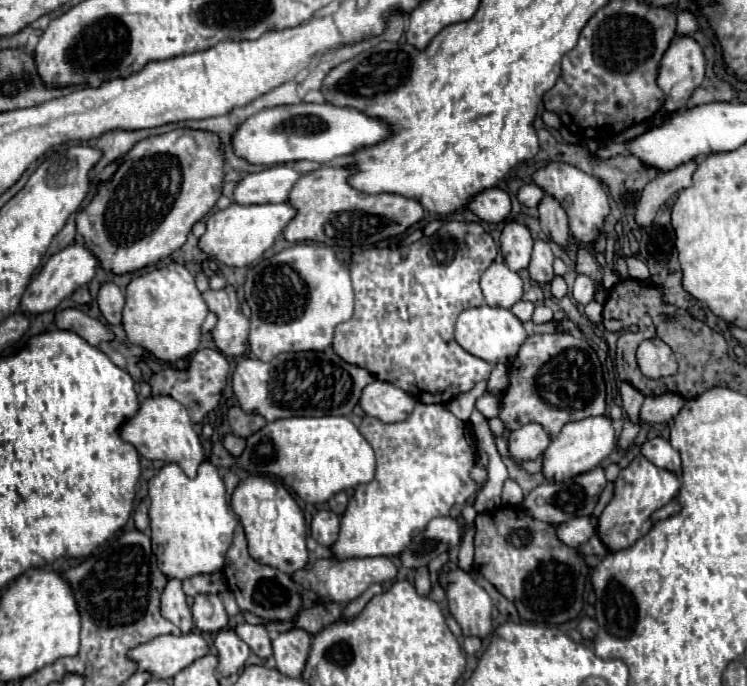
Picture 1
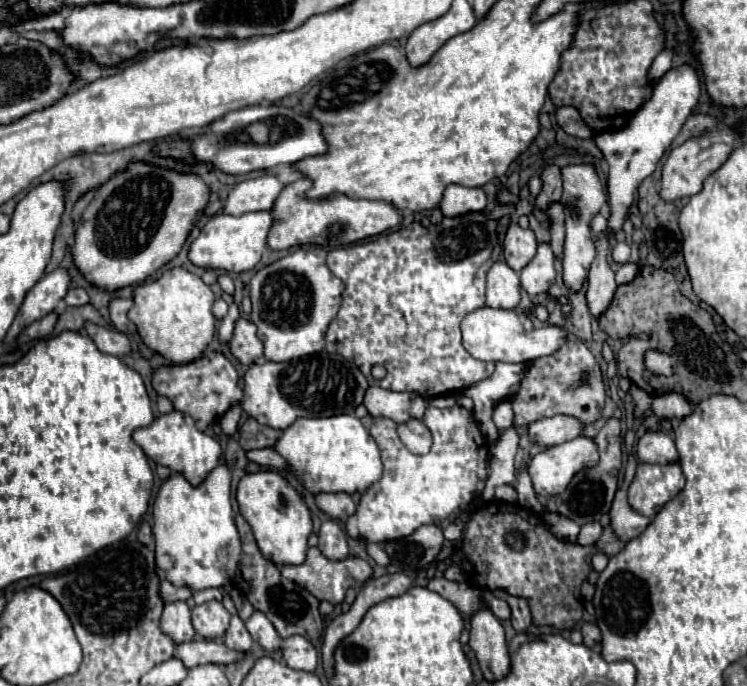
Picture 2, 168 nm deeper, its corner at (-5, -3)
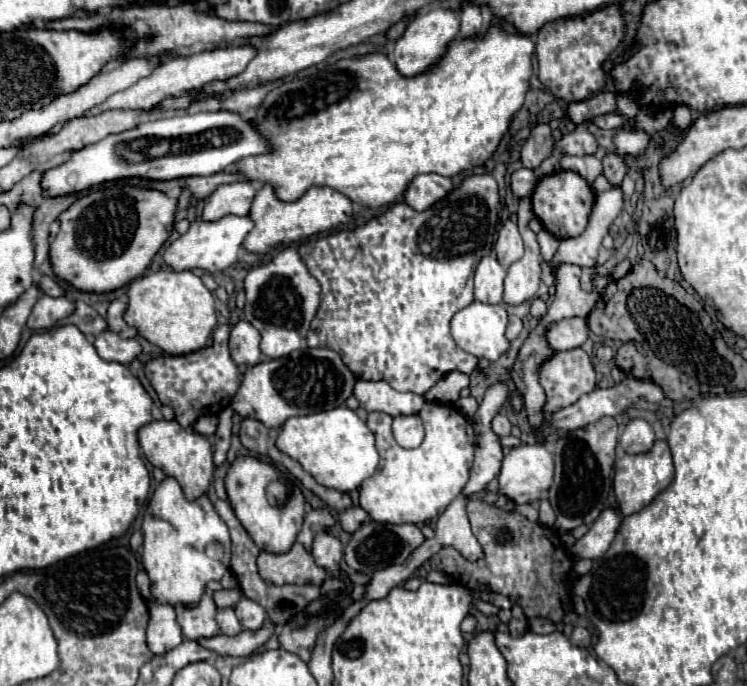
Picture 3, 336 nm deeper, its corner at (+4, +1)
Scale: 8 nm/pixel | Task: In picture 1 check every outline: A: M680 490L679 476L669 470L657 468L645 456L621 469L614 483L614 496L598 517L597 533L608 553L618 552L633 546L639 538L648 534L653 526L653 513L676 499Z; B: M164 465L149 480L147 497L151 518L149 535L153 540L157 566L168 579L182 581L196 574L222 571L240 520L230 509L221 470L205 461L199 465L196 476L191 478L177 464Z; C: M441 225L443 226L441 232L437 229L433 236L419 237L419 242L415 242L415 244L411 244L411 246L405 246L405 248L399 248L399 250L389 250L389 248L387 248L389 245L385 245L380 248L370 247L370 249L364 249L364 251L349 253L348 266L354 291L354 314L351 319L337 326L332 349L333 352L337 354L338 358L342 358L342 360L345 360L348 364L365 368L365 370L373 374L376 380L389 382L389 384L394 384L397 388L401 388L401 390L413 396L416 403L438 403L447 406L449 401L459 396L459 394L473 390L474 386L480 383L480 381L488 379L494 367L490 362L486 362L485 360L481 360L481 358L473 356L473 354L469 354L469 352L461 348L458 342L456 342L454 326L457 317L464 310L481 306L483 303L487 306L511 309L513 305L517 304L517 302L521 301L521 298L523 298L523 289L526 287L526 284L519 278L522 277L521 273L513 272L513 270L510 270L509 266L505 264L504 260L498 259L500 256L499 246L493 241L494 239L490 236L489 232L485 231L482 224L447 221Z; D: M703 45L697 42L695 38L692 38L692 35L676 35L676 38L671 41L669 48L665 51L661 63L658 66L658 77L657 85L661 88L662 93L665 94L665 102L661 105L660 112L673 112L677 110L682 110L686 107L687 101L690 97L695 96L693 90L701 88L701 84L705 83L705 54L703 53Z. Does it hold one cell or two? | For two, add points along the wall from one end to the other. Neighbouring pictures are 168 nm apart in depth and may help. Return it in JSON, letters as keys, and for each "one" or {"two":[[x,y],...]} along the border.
{"A":"one","B":"one","C":{"two":[[497,259],[482,272],[479,278],[479,287],[484,302]]},"D":"one"}

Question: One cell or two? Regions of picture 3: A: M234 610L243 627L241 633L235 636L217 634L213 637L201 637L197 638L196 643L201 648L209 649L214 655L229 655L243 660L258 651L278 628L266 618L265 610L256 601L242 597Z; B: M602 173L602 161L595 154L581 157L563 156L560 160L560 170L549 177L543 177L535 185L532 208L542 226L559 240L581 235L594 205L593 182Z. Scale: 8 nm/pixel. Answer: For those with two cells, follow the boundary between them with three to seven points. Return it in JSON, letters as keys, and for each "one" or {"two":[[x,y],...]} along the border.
{"A":{"two":[[266,618],[263,626],[257,630],[243,630]]},"B":{"two":[[560,170],[575,171],[591,187]]}}

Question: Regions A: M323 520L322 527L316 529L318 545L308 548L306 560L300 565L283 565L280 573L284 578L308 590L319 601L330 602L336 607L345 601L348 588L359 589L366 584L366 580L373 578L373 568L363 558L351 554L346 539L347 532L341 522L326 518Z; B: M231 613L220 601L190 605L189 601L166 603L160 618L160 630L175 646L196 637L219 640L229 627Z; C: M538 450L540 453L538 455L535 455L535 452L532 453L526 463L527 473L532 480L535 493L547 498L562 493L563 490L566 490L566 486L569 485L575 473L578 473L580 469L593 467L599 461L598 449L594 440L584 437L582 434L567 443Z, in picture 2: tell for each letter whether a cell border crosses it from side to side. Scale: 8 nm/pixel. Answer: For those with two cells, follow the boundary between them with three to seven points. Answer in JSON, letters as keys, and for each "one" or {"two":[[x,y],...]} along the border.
{"A":{"two":[[317,545],[317,548],[330,560],[335,561],[350,555]]},"B":{"two":[[191,607],[191,625],[197,636]]},"C":"one"}

